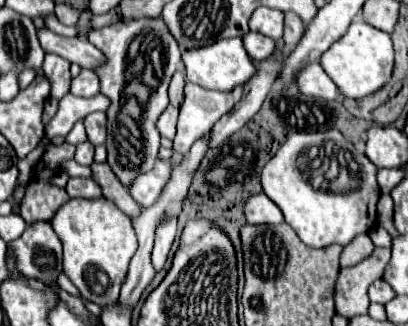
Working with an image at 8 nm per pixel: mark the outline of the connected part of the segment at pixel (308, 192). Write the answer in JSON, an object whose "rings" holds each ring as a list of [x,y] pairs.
{"rings":[[[296,132],[280,146],[280,150],[266,162],[262,170],[264,194],[282,210],[284,220],[292,226],[298,238],[312,248],[324,248],[330,244],[346,246],[356,234],[368,232],[376,224],[376,204],[380,188],[376,182],[376,166],[366,158],[360,162],[360,186],[350,192],[314,190],[298,170],[298,158],[306,154],[310,146],[322,144],[322,132]]]}

